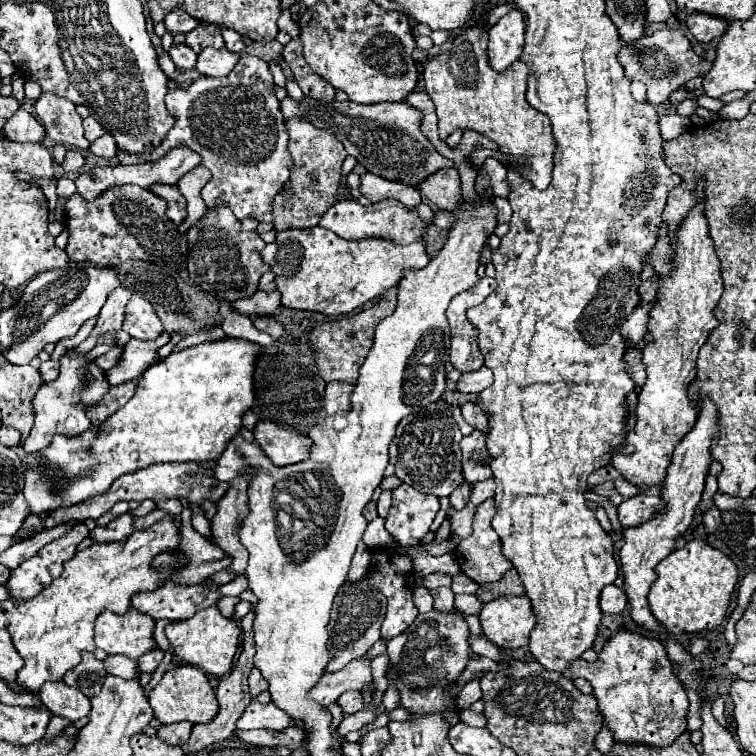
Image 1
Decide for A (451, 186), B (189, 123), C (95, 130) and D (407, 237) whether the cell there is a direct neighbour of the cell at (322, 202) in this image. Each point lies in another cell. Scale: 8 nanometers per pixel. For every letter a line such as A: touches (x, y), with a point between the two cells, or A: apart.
A: apart
B: touches (289, 174)
C: apart
D: touches (325, 212)

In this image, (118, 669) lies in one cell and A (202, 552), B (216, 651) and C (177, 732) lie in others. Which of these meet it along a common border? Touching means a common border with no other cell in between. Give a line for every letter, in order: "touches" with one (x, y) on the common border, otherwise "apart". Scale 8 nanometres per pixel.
A: apart
B: apart
C: apart

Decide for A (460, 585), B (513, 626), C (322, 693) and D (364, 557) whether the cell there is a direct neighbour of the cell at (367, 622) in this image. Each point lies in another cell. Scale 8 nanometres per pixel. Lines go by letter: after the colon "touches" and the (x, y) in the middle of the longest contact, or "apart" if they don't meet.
A: apart
B: apart
C: touches (346, 665)
D: touches (355, 580)

